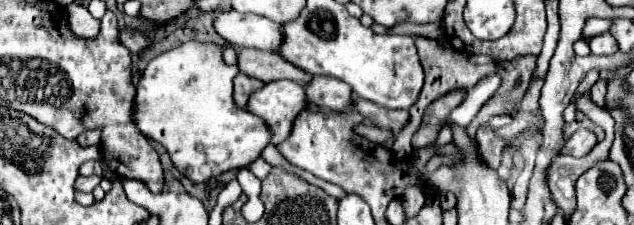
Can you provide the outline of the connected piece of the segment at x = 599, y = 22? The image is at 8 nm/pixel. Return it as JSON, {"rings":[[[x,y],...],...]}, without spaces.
{"rings":[[[597,17],[589,19],[589,21],[587,21],[587,25],[585,25],[585,31],[583,31],[585,41],[587,41],[587,39],[591,39],[591,37],[595,37],[595,35],[599,35],[599,33],[609,31],[609,29],[611,29],[611,23],[613,23],[611,19],[597,19]]]}

